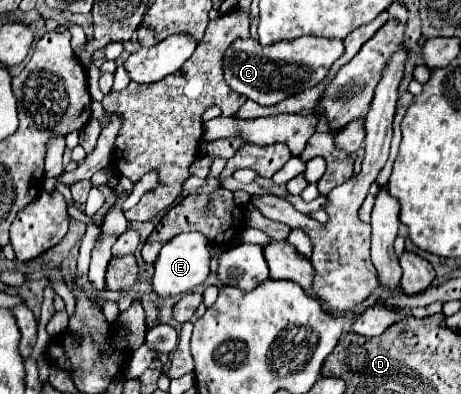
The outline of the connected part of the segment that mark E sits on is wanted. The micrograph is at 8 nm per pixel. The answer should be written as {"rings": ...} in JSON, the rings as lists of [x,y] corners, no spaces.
{"rings":[[[201,232],[179,234],[177,238],[169,240],[159,252],[159,258],[155,262],[155,274],[153,274],[153,290],[159,296],[191,292],[195,286],[207,280],[209,262],[211,262],[211,244]]]}

